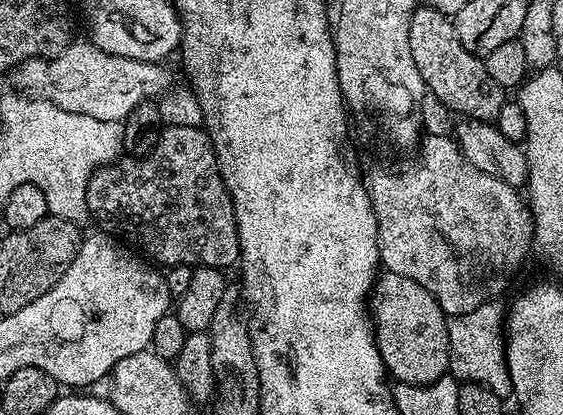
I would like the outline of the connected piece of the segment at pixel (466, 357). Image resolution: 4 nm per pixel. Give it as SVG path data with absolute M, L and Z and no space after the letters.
M498 300L481 302L468 312L470 318L454 322L454 330L448 330L448 344L454 342L454 367L449 370L459 380L477 380L487 390L503 396L511 393L510 373L506 367L506 344L504 341L504 306Z

